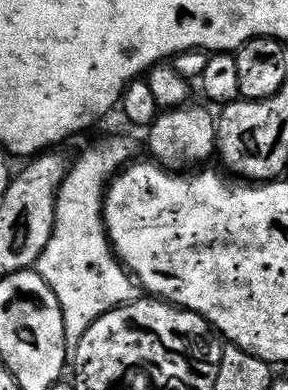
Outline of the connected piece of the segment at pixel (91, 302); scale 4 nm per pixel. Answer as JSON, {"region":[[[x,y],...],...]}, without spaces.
{"region":[[[104,139],[96,143],[80,160],[73,162],[68,168],[68,176],[62,181],[60,192],[56,198],[56,220],[54,233],[50,237],[50,245],[37,261],[35,270],[50,285],[54,297],[58,297],[58,305],[62,305],[62,321],[66,329],[66,345],[74,349],[82,341],[86,329],[114,308],[124,303],[131,303],[137,298],[138,287],[133,276],[129,274],[123,263],[116,258],[112,242],[108,239],[108,230],[104,224],[104,197],[108,184],[133,162],[132,143],[128,139]]]}

